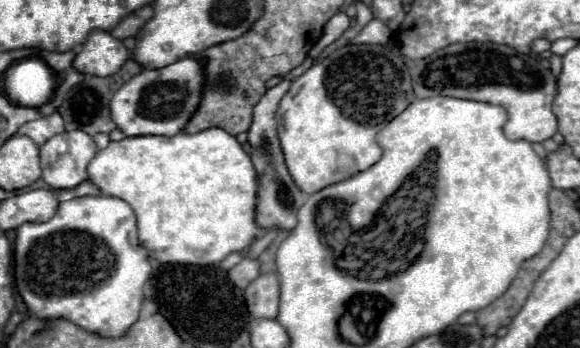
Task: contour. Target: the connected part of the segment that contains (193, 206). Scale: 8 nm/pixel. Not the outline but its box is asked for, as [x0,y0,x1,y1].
[87,128,263,264]

